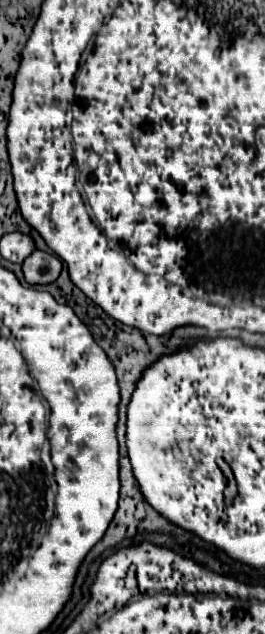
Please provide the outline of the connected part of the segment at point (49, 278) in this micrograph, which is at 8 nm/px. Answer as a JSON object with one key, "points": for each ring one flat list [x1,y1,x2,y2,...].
{"points":[[36,251,32,253,32,257,28,257,28,261,22,263,22,269,28,283,46,285,56,281,56,277,62,271,62,261,46,251]]}

